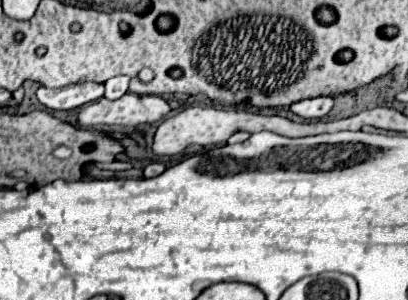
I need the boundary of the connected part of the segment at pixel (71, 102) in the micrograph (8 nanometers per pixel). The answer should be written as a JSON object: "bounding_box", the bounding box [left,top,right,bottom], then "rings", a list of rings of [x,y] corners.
{"bounding_box":[37,83,105,111],"rings":[[[75,83],[65,89],[45,89],[45,87],[37,89],[39,101],[53,111],[77,109],[85,103],[101,99],[103,93],[105,93],[105,87],[99,83]]]}

